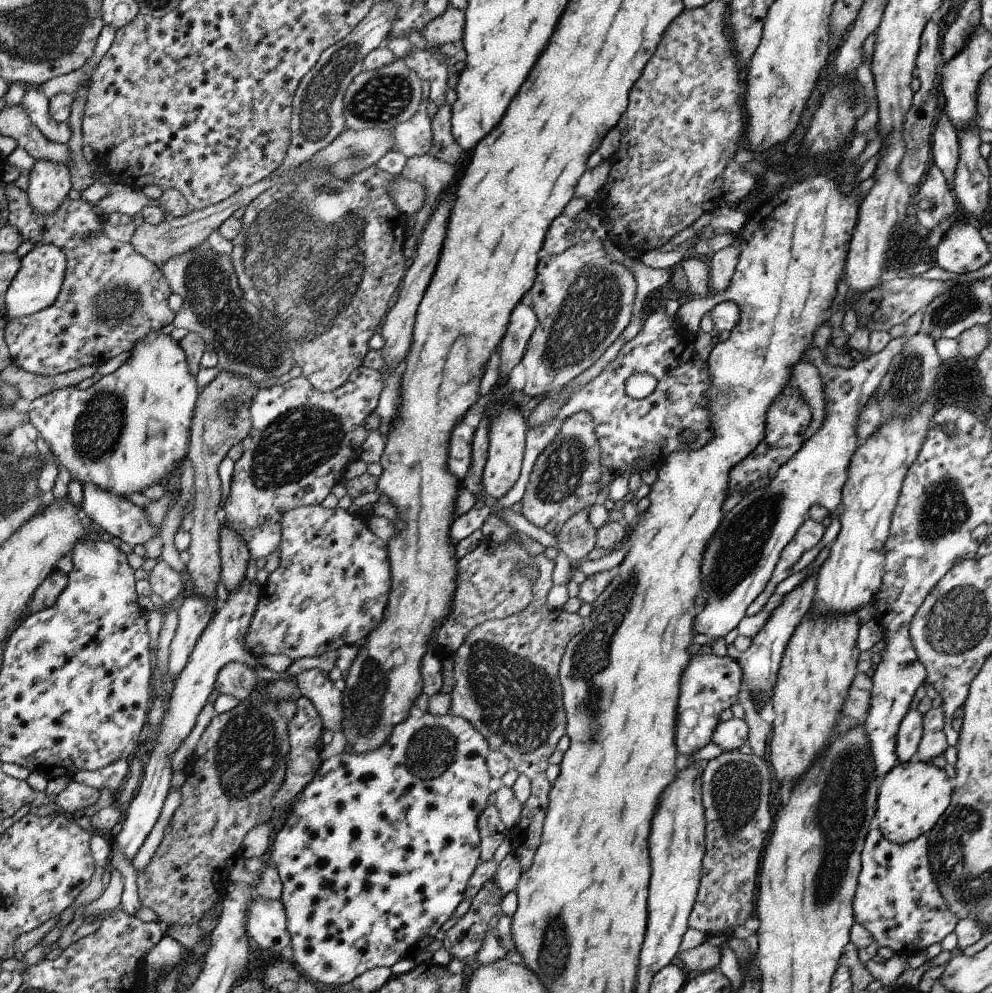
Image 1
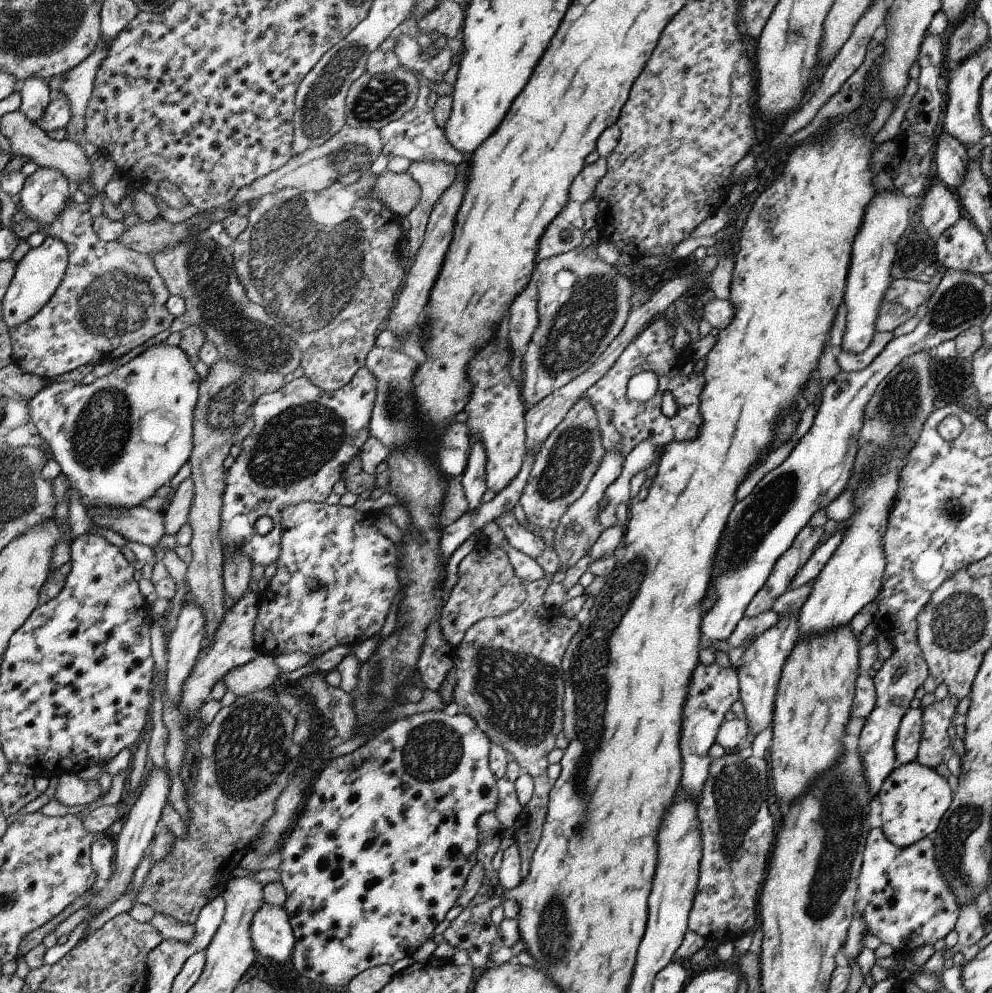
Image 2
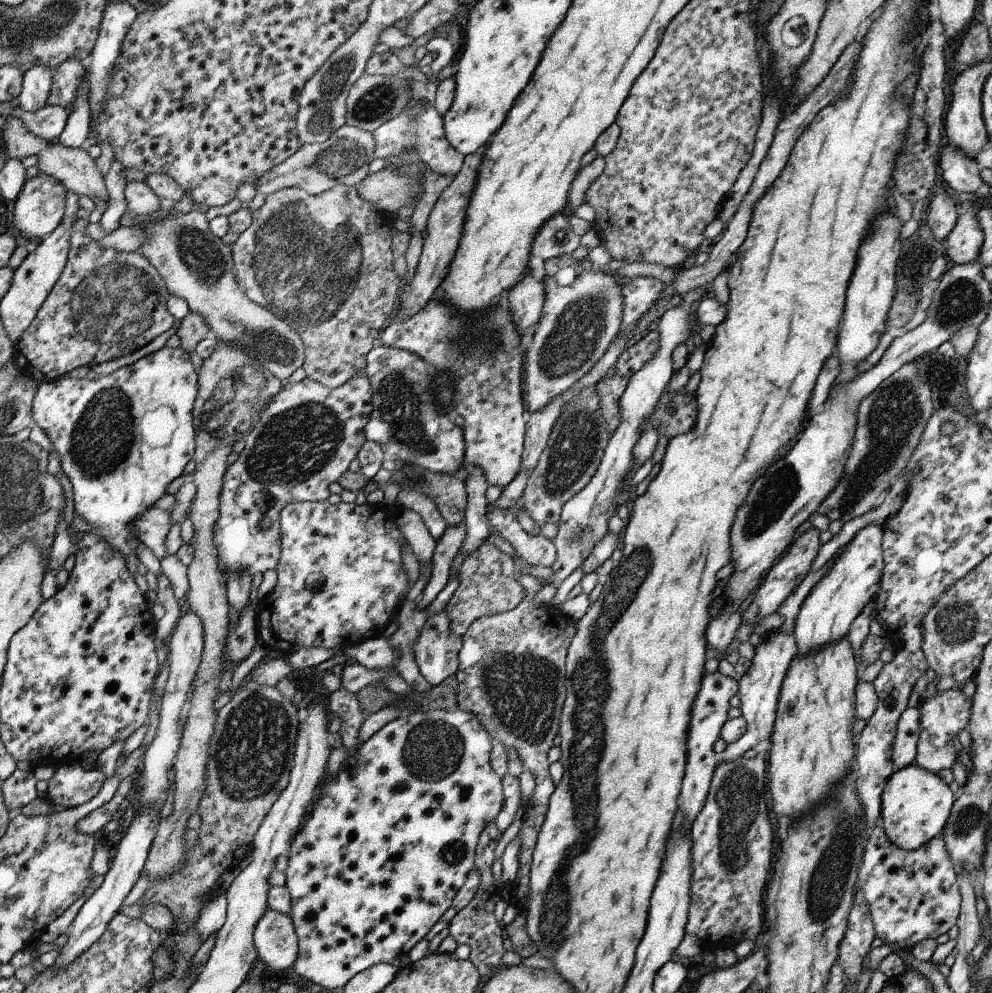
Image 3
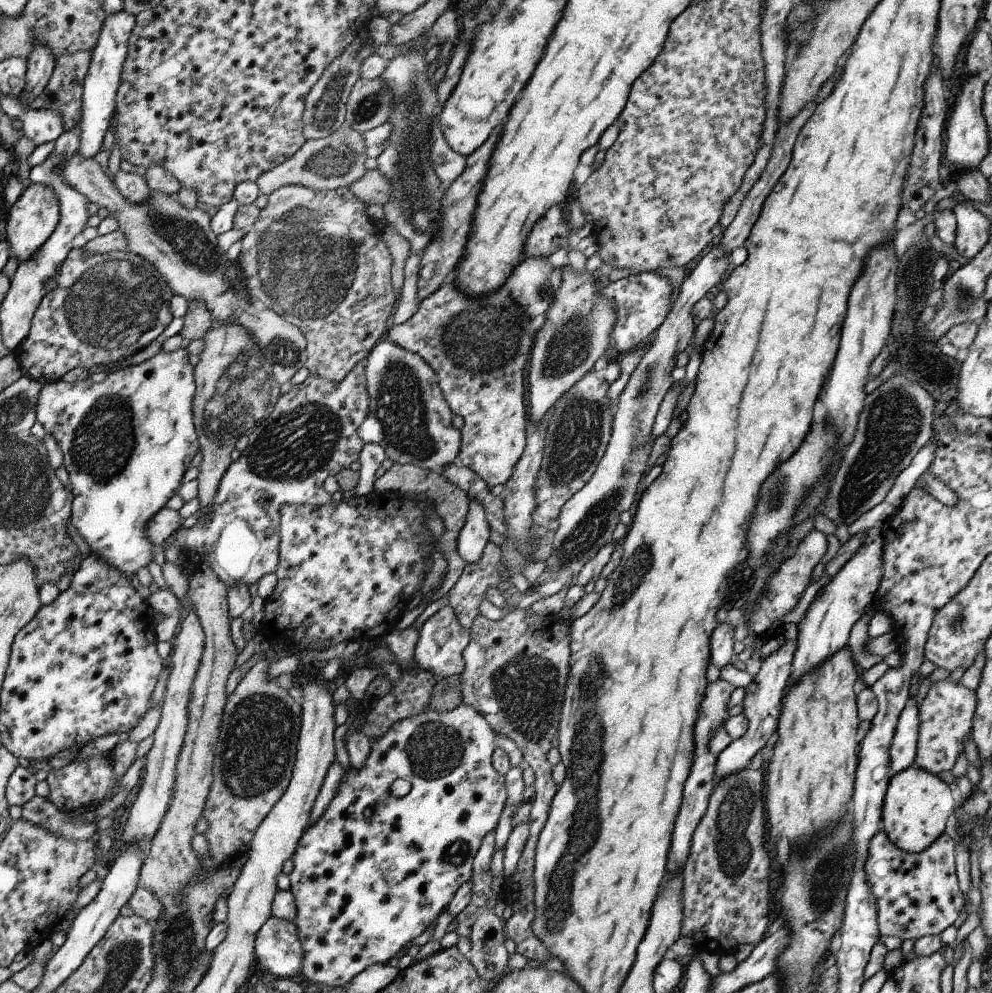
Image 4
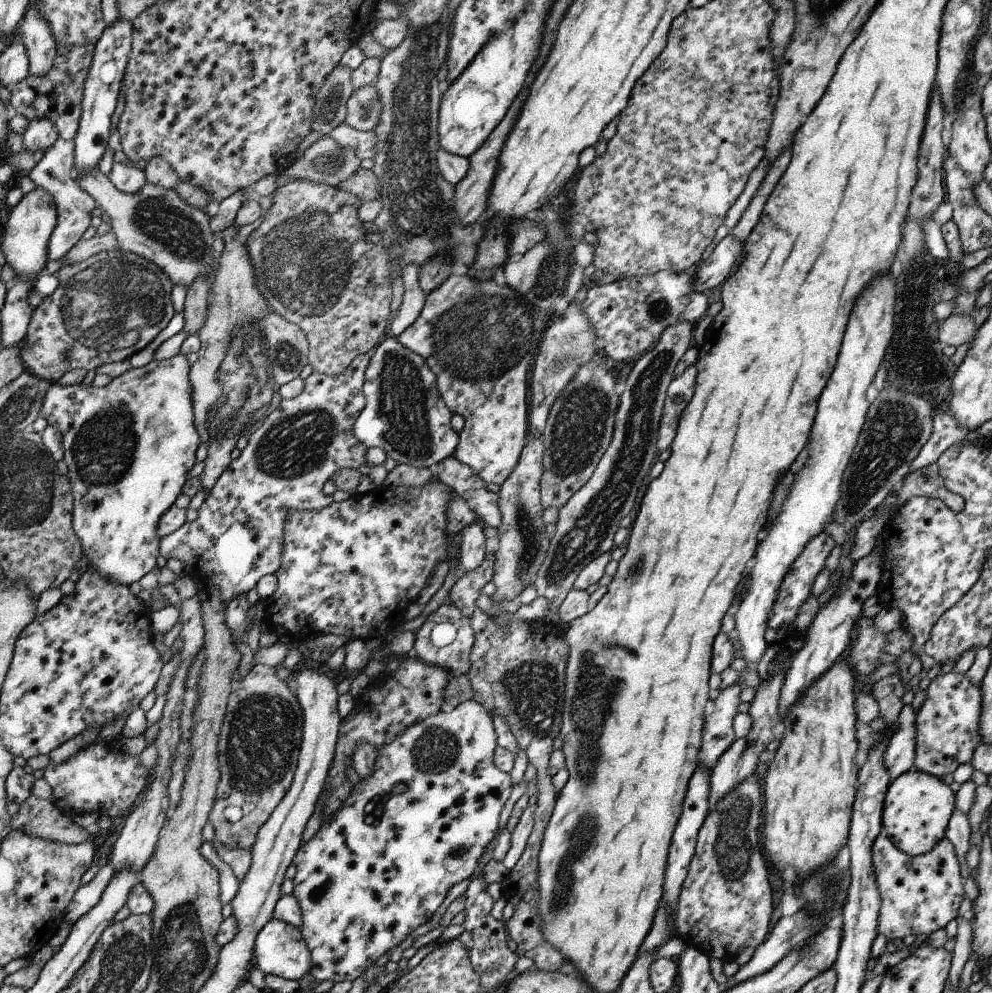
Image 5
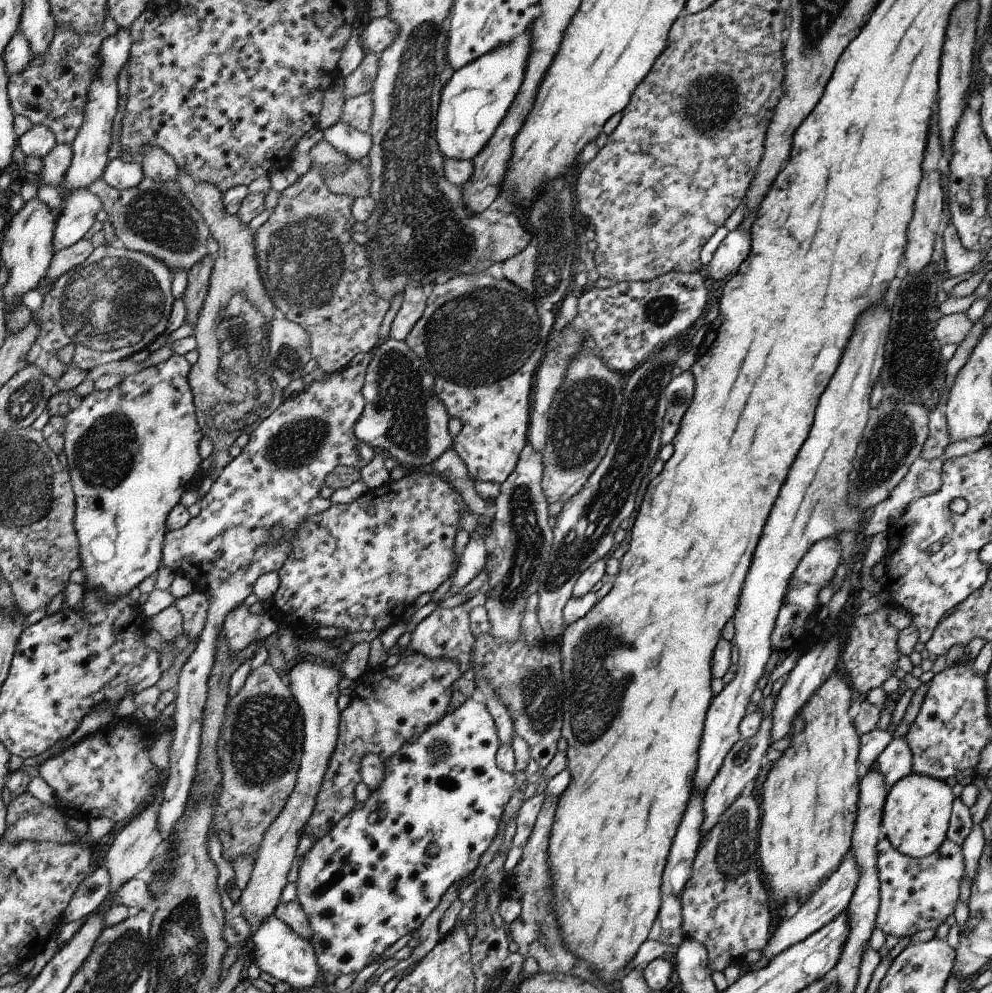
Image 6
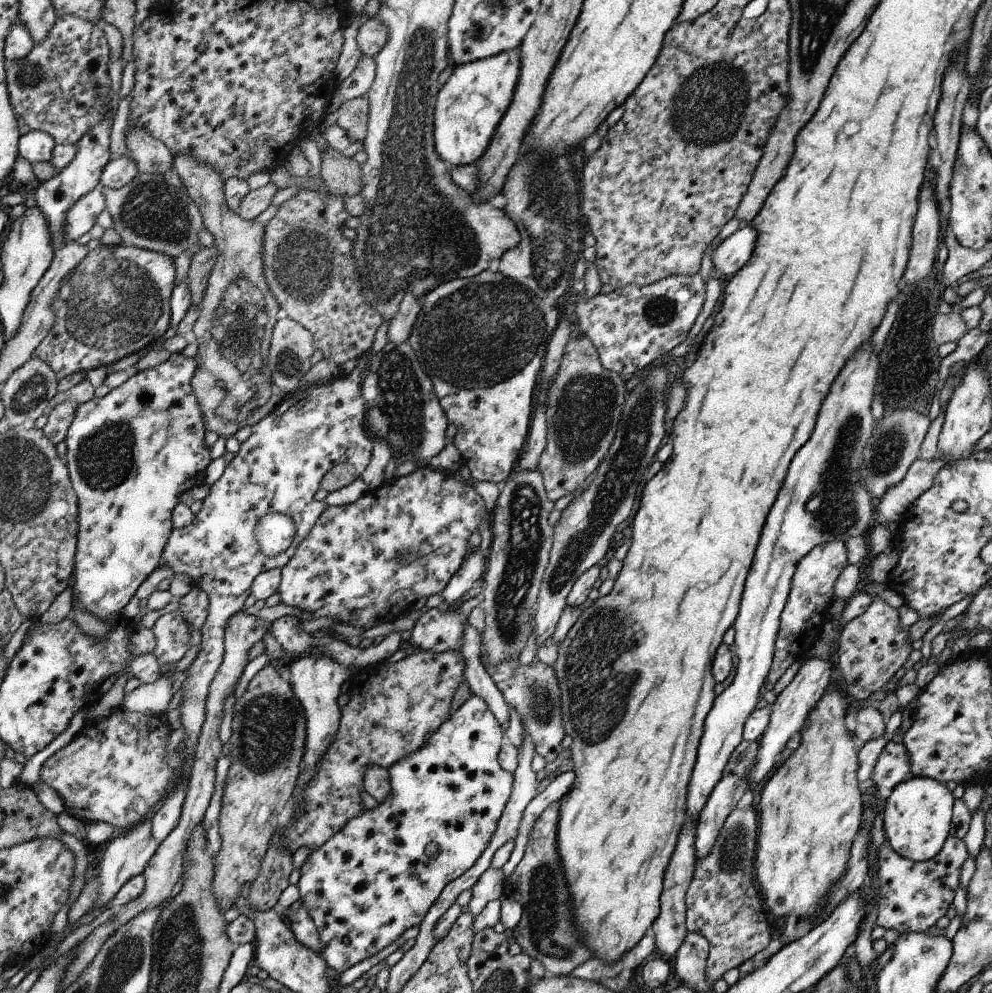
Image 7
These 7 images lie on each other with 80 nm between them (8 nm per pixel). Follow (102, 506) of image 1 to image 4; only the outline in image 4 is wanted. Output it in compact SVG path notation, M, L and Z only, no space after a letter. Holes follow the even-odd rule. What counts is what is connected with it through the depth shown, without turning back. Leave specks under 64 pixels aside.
M166 506L150 521L149 538L154 542L154 561L160 567L165 564L165 550L162 550L162 544L164 544L164 540L167 540L183 526L180 519L181 516L178 510L172 510L172 508Z

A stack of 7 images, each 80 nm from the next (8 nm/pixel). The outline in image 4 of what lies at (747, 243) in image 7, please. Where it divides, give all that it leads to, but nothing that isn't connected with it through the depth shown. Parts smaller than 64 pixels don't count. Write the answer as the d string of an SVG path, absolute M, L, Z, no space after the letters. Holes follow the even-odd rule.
M716 244L712 246L712 250L708 254L704 254L700 261L697 262L696 268L692 270L689 276L686 276L684 283L680 286L680 294L678 299L674 302L672 310L668 312L666 320L660 324L656 330L648 351L642 358L640 364L636 366L636 370L632 372L628 383L625 385L624 391L620 392L616 406L614 406L614 420L612 422L611 438L609 444L604 452L604 456L600 460L596 471L592 474L589 482L577 494L574 494L570 501L561 509L558 514L560 524L554 541L552 544L552 553L550 558L545 561L546 568L534 582L536 592L541 596L550 597L558 594L560 590L564 590L566 586L573 586L578 574L586 562L590 562L596 554L602 550L602 546L613 542L614 528L620 522L620 515L628 511L637 493L638 483L645 474L648 474L648 461L652 452L652 446L655 440L652 440L652 430L654 428L655 419L658 414L659 406L664 400L666 393L673 385L672 372L676 367L677 356L679 353L684 352L686 348L692 344L694 340L694 333L697 320L693 318L692 308L696 305L698 300L701 300L709 290L721 282L722 276L725 274L729 267L730 254L726 254L722 250L722 246Z

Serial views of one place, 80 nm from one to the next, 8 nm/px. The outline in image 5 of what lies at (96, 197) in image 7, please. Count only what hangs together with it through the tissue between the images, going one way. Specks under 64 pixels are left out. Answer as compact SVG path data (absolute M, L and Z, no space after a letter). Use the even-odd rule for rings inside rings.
M58 138L51 148L37 160L36 166L30 171L30 179L37 186L54 194L58 198L58 214L62 214L62 222L57 223L57 229L54 230L49 240L49 259L60 260L66 254L73 250L73 247L82 239L88 227L91 225L92 211L96 209L94 198L88 195L77 182L73 175L74 167L74 140L62 140Z

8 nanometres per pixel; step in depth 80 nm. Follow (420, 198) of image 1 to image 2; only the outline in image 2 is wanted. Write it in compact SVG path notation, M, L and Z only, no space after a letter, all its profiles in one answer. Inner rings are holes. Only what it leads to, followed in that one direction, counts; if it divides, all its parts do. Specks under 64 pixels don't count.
M384 171L372 182L371 193L392 212L406 218L421 197L420 185L406 173Z

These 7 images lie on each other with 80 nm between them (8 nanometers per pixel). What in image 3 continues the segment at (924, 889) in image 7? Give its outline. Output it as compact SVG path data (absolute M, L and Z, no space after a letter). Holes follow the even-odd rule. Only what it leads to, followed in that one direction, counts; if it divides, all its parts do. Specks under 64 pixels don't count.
M874 827L865 846L864 864L859 869L856 887L856 891L864 896L864 902L870 908L875 938L880 938L888 945L898 944L903 951L914 949L922 940L937 939L957 925L962 896L959 892L957 872L942 838L933 838L918 850L908 851L895 846L882 828Z

